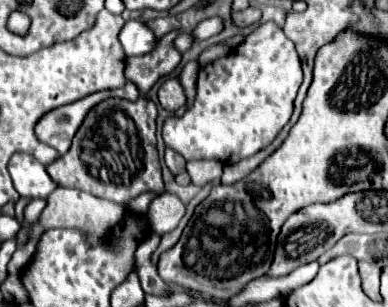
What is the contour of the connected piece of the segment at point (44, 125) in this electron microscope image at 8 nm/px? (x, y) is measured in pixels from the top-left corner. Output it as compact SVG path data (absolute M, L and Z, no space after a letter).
M128 81L126 87L120 89L120 91L100 91L96 95L88 95L86 99L80 99L76 103L52 109L36 123L36 129L34 129L36 137L42 143L54 147L58 153L66 153L70 149L74 133L82 125L88 111L94 109L98 103L102 103L106 99L112 99L112 97L136 101L140 97L140 93L136 91L136 85Z

